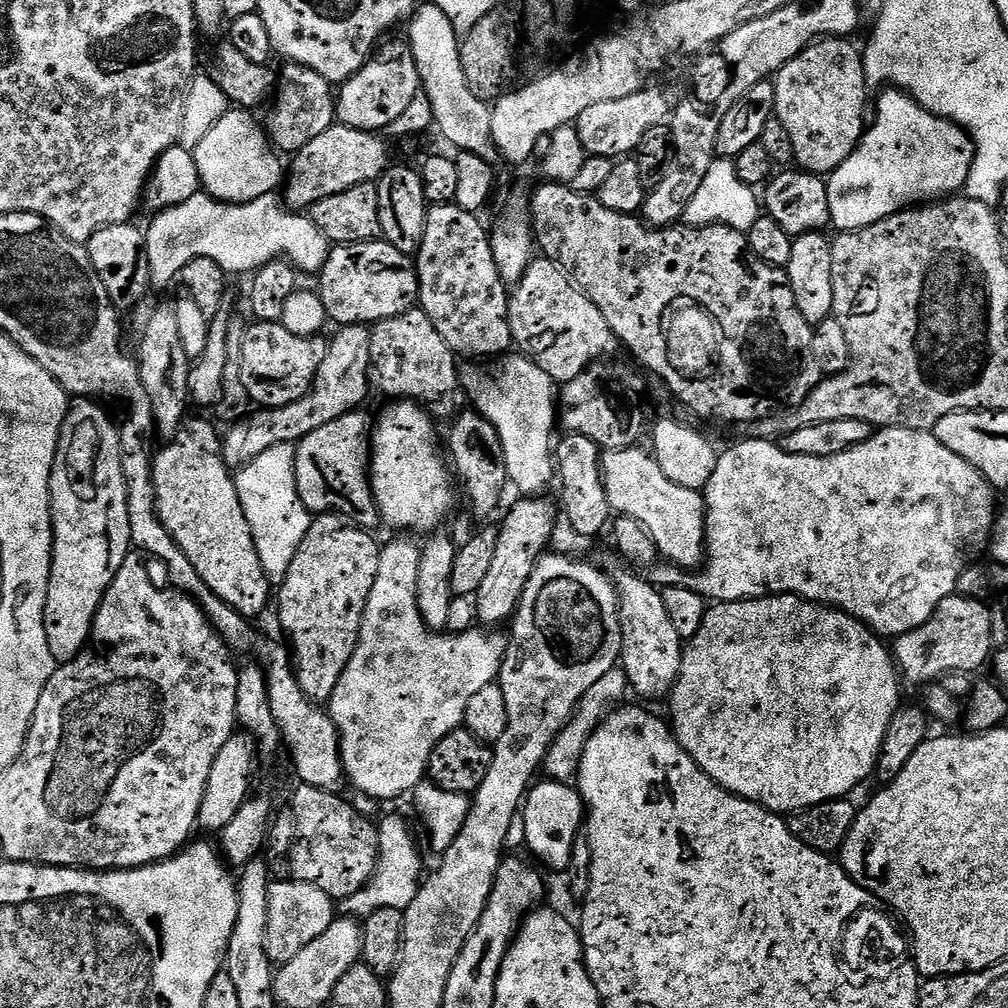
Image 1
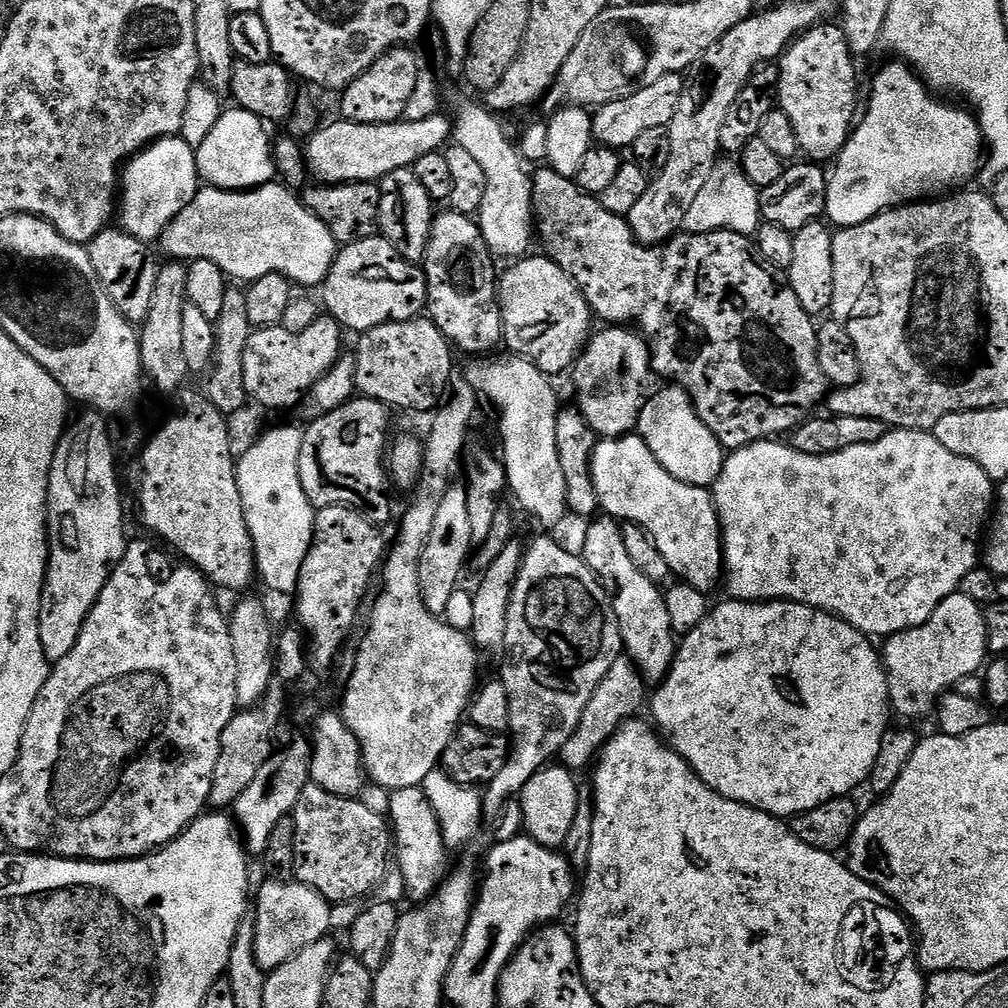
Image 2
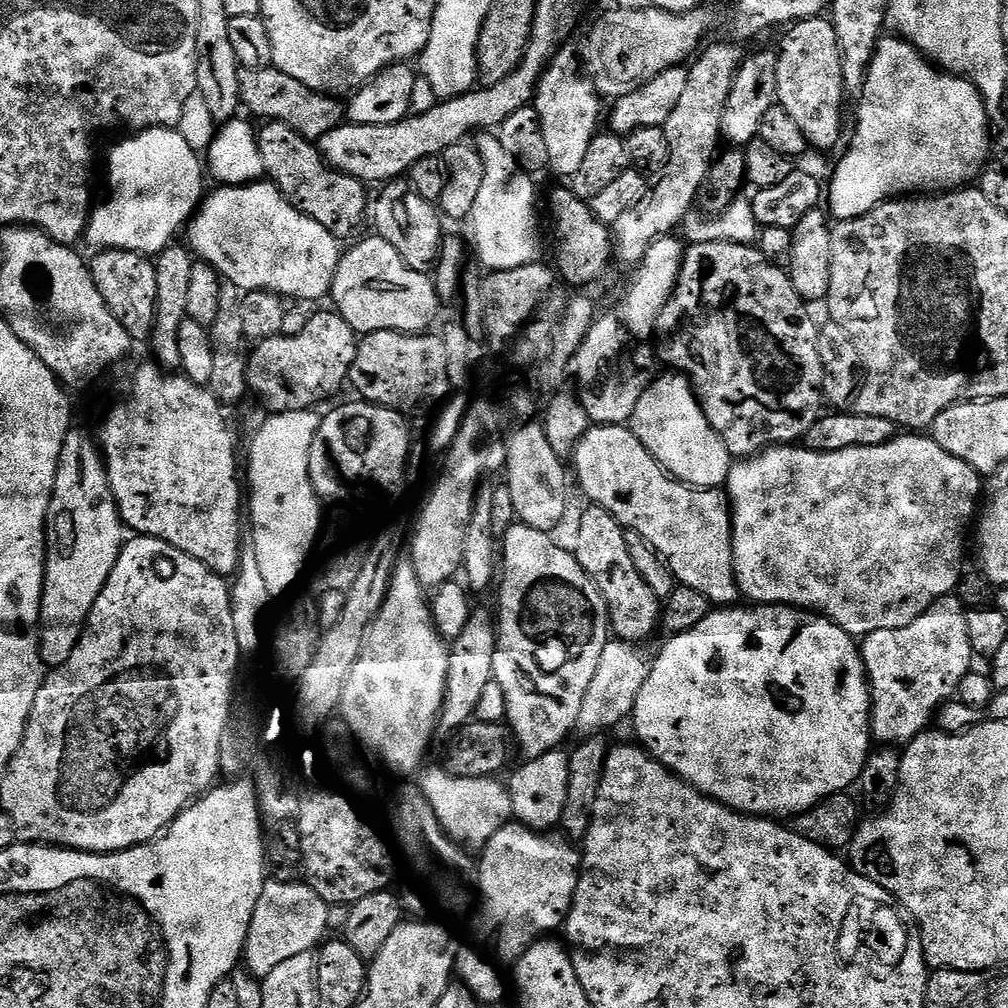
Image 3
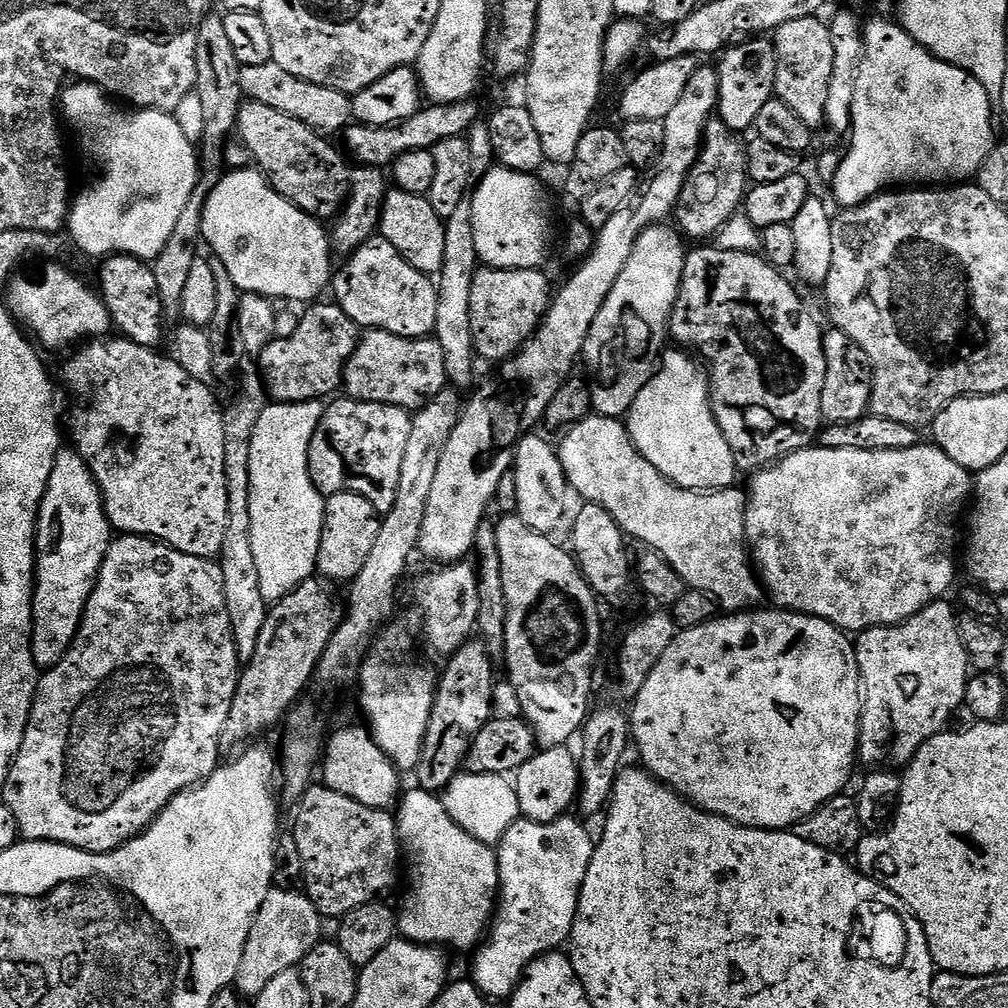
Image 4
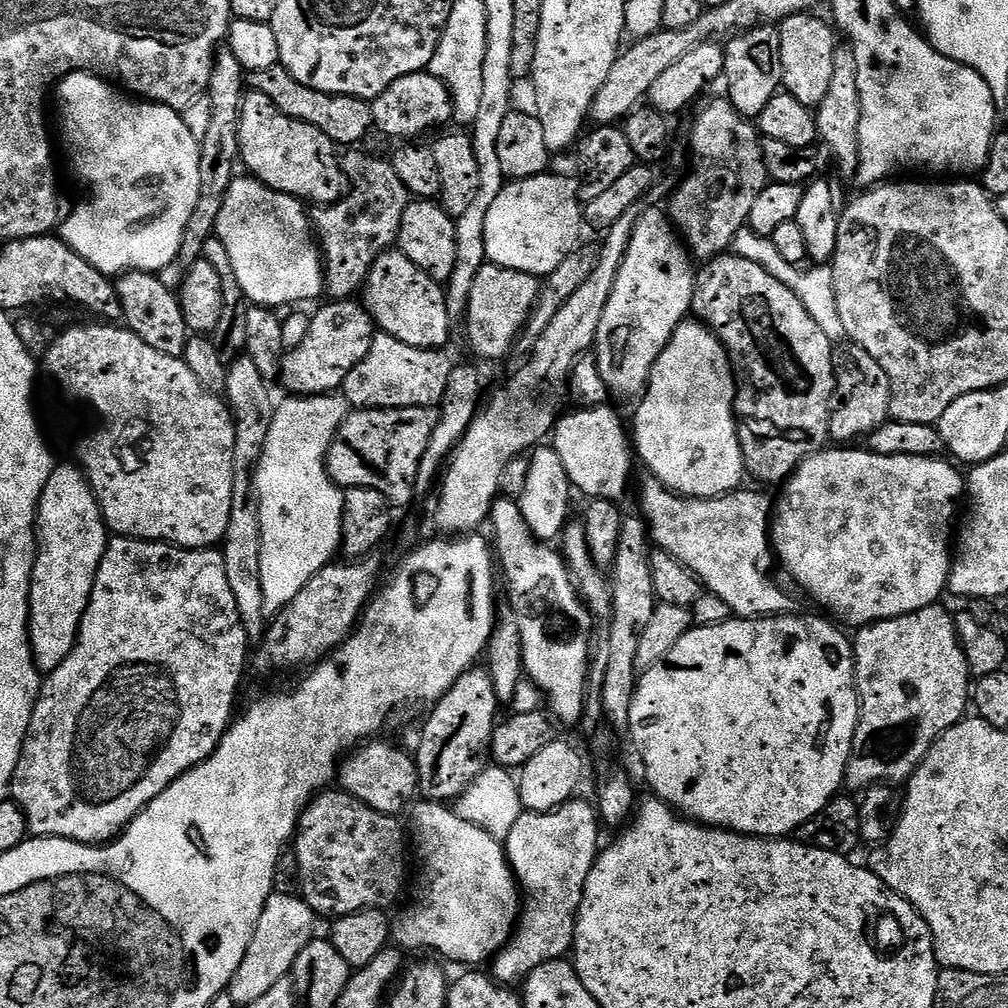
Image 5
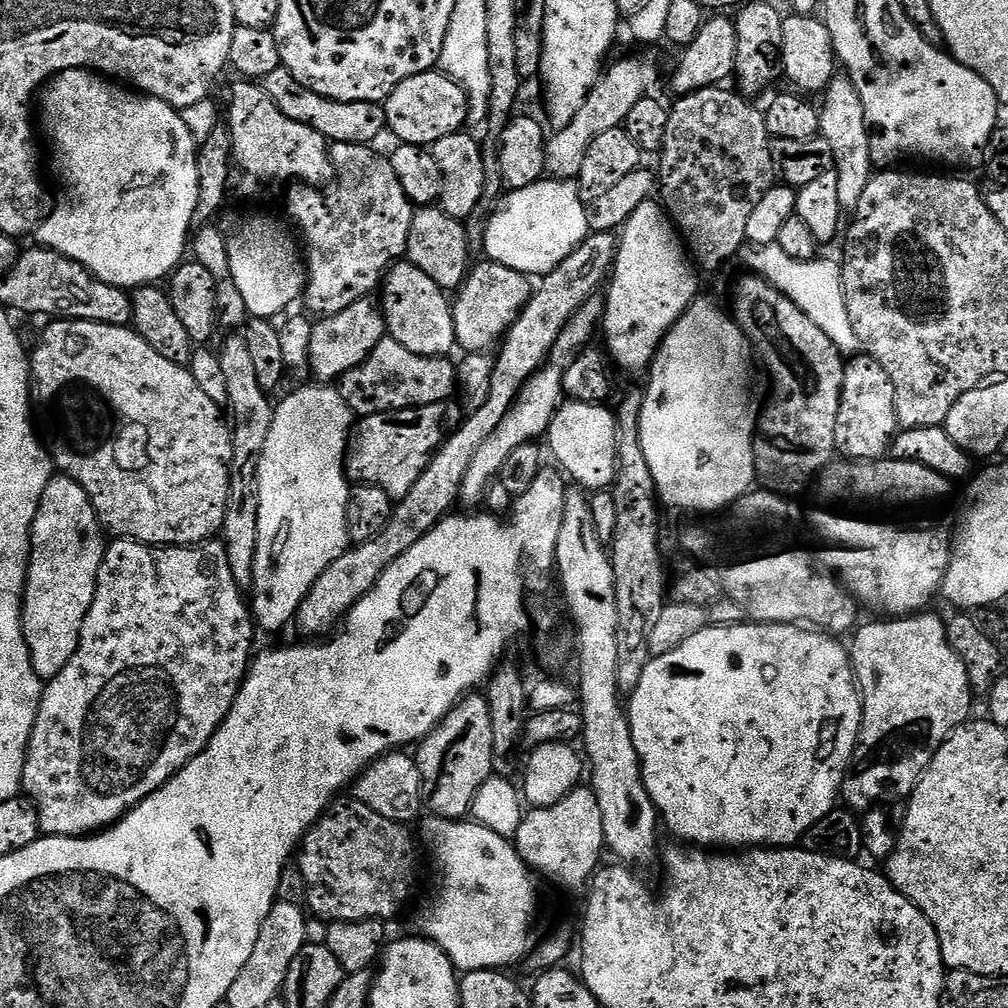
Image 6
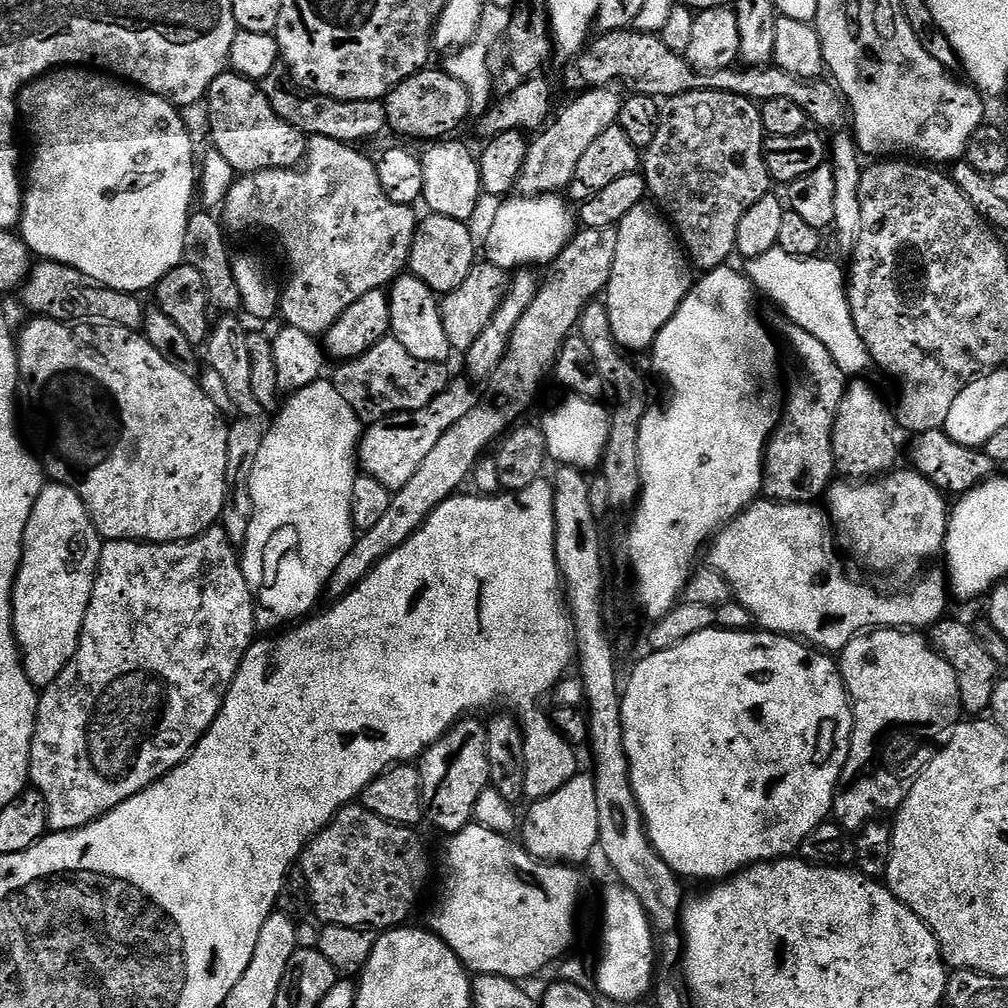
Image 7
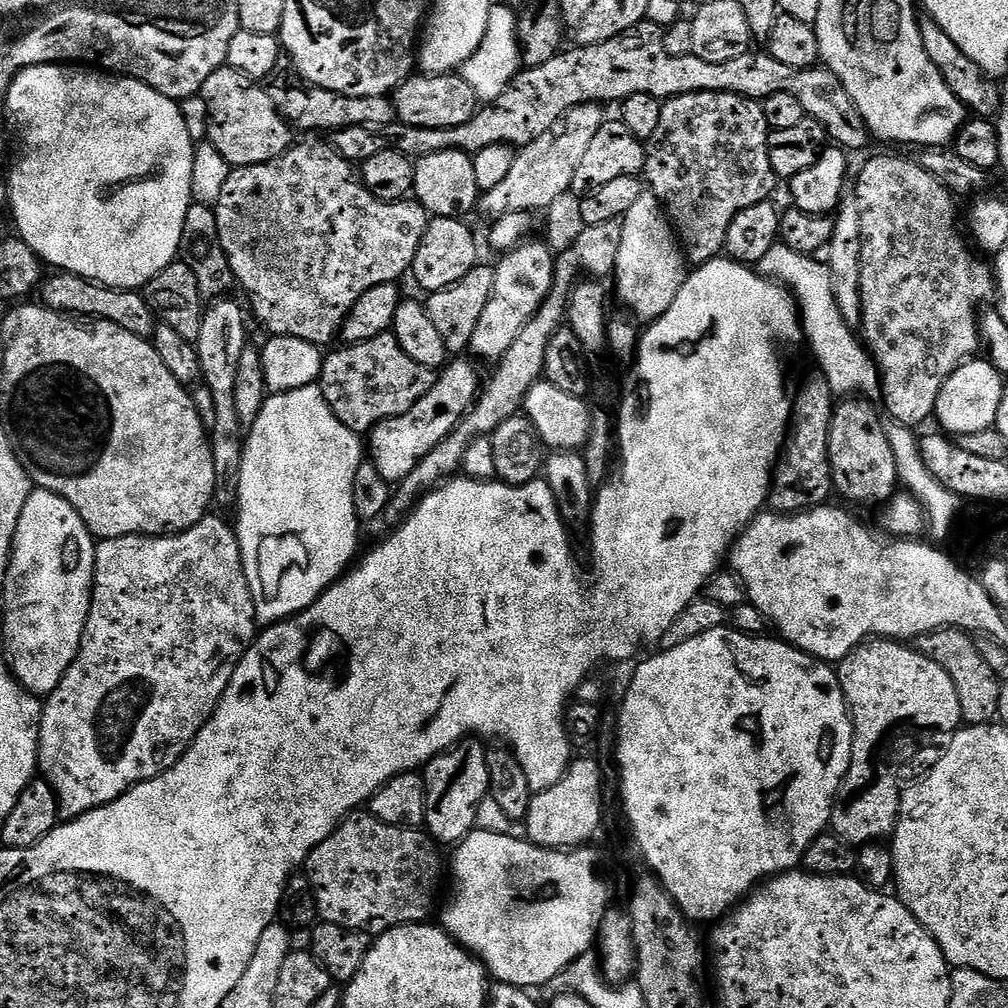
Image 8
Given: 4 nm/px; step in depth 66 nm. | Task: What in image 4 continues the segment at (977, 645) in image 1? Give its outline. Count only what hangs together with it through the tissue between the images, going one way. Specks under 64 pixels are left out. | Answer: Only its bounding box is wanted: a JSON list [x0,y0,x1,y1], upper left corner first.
[855,598,970,766]

